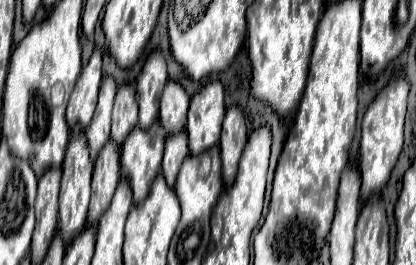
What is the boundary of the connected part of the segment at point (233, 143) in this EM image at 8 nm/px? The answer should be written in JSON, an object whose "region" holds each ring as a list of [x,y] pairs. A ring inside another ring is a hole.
{"region":[[[225,114],[221,130],[221,160],[223,160],[223,180],[231,186],[237,174],[237,162],[241,158],[243,146],[247,142],[247,124],[243,114]]]}

